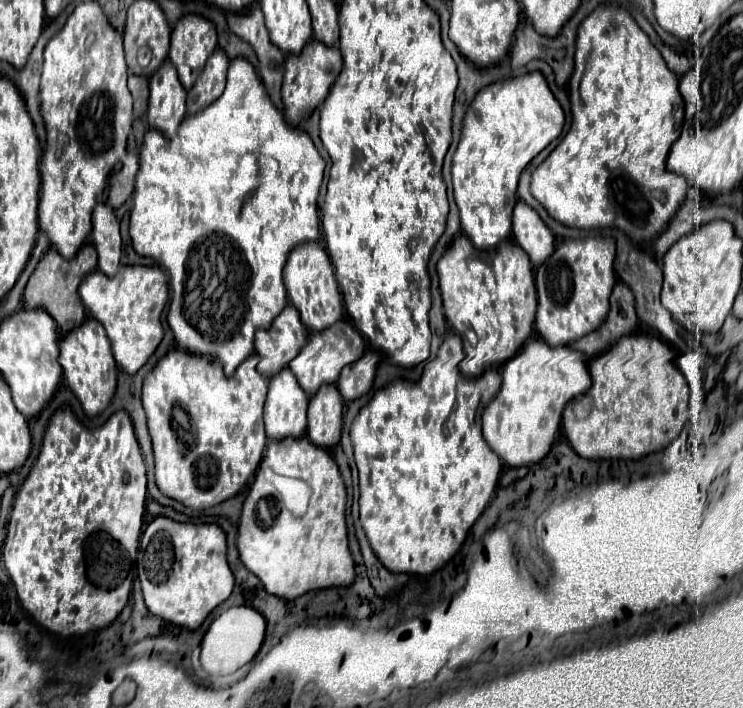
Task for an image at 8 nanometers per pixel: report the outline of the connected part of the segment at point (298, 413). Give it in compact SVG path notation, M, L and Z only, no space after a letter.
M284 368L268 382L268 400L264 406L266 436L272 442L302 438L306 434L308 396L298 388L294 374Z

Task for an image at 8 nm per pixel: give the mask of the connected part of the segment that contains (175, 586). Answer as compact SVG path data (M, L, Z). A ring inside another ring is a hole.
M164 516L154 518L140 538L136 568L148 610L188 630L196 630L234 588L234 576L226 562L226 534L216 524L180 524Z

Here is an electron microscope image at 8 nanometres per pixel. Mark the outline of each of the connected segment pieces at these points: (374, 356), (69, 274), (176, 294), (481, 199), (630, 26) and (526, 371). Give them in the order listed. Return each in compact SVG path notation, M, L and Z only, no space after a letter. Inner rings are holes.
M368 350L366 356L362 356L362 360L356 360L356 364L350 364L350 368L342 372L338 380L338 390L346 402L356 400L370 390L378 362L380 354L376 350Z
M88 244L82 246L80 252L76 254L76 258L72 258L72 260L64 260L54 248L50 248L26 284L26 290L24 290L26 308L46 310L58 322L58 328L64 334L76 330L86 320L86 308L80 300L78 286L84 276L88 276L90 272L96 270L96 266L98 266L98 256L94 252L94 246L88 246Z
M236 58L230 62L228 68L228 84L224 94L204 108L202 112L194 116L186 116L184 122L180 124L176 136L170 140L160 136L156 130L148 130L144 136L144 144L140 150L140 168L136 174L136 190L134 190L134 206L130 212L130 236L132 236L132 246L140 256L148 256L162 264L170 276L170 310L168 310L168 324L174 332L174 338L178 346L192 354L208 356L214 358L222 364L224 374L230 378L236 368L254 354L254 334L260 328L270 328L274 318L282 312L282 308L288 302L288 294L284 288L284 264L288 260L288 254L292 248L304 242L314 242L320 238L320 220L318 220L318 192L322 184L322 174L324 174L324 160L320 152L316 150L314 142L310 136L300 130L300 128L290 128L284 124L284 116L274 108L266 88L258 80L254 68L250 62L244 58Z
M540 72L496 82L478 92L472 106L466 112L462 138L452 162L452 186L460 214L462 234L468 236L474 248L492 250L502 240L510 238L510 212L514 210L516 204L516 188L520 174L538 152L542 152L552 140L556 140L562 134L564 122L566 122L564 110L548 90L548 84Z
M598 8L594 14L590 14L578 28L578 38L576 38L576 56L574 56L574 76L570 78L570 102L572 102L572 126L568 130L568 134L562 138L562 142L554 148L554 152L534 170L532 174L532 184L530 184L530 192L532 196L546 208L546 212L558 220L560 224L568 226L568 228L580 228L580 230L588 230L588 228L620 228L634 244L638 246L646 246L650 242L654 242L670 224L672 216L678 212L678 208L682 206L684 198L688 196L688 182L674 172L666 170L666 152L670 148L670 144L678 138L678 128L682 128L682 120L684 120L684 108L686 102L682 98L682 94L678 92L678 78L672 70L668 70L666 62L662 60L660 52L654 48L654 44L650 44L648 36L638 28L638 24L632 20L632 16L626 16L626 12L618 12L618 8Z
M532 338L524 344L524 348L502 366L502 388L498 396L484 408L482 414L482 436L488 446L498 452L500 460L504 460L510 468L520 468L526 464L540 462L552 448L556 438L562 410L564 406L580 394L586 394L592 380L590 380L590 358L570 346L550 348L544 340Z

